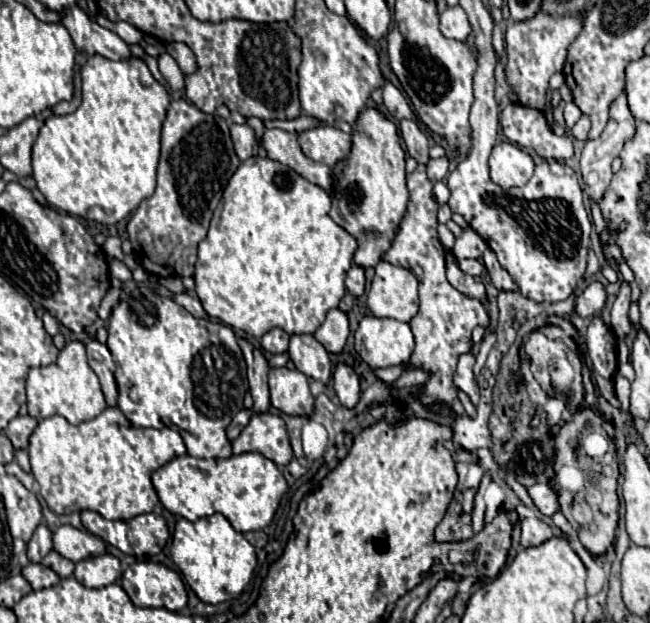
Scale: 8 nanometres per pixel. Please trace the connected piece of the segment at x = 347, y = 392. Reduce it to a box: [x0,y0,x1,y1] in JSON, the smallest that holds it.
[332,363,360,407]

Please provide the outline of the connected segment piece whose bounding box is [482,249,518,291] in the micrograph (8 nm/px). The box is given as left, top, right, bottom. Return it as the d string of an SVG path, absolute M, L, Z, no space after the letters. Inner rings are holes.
M486 249L484 255L482 255L482 259L484 259L484 265L486 265L486 269L490 273L490 279L492 279L492 283L494 283L496 289L504 289L504 291L516 291L518 289L514 285L512 277L508 275L508 271L500 267L500 263L496 259L496 253L492 249Z

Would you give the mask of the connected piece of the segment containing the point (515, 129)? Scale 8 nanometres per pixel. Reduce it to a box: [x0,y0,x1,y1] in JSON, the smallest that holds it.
[500,103,574,161]

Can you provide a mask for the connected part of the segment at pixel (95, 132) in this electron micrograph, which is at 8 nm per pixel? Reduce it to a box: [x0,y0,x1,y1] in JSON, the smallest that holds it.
[32,55,170,225]

